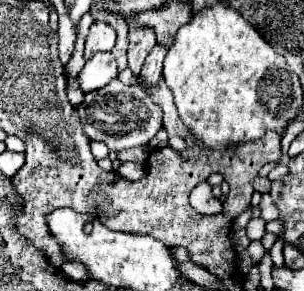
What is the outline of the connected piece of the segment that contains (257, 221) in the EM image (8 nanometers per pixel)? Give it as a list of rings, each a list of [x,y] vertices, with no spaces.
[[[252,218],[246,228],[246,234],[251,241],[262,240],[262,236],[266,234],[266,222],[262,218]]]

